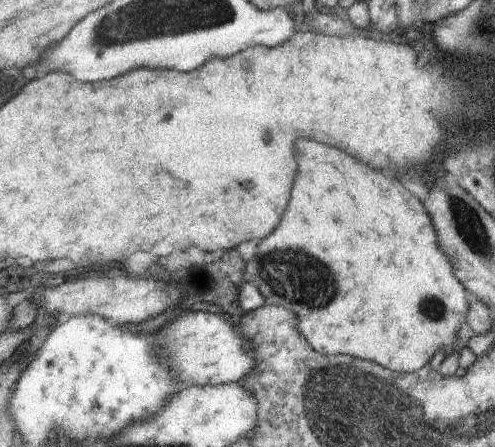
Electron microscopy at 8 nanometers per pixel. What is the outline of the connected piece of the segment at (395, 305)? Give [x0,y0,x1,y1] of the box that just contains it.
[246,139,471,371]

